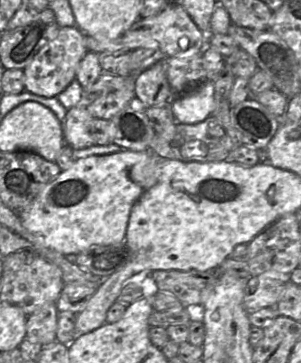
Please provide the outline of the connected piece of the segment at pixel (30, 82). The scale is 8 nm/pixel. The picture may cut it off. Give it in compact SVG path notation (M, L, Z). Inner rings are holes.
M77 26L59 27L56 37L44 45L24 68L25 90L43 97L57 97L76 78L77 68L85 54L86 34Z

